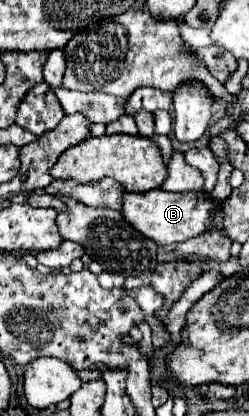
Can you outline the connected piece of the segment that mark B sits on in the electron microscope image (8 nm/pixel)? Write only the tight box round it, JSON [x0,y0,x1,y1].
[122,188,218,246]

